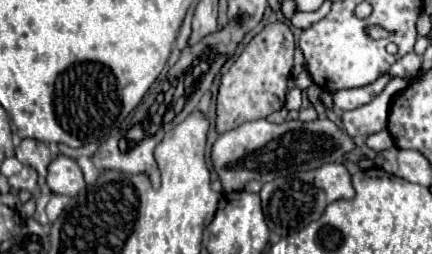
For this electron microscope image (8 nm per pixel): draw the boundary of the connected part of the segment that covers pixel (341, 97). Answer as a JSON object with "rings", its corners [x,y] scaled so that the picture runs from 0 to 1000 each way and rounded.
{"rings":[[[889,291],[889,299],[880,299],[870,323],[861,323],[852,339],[810,346],[810,354],[782,354],[782,362],[773,362],[773,417],[787,425],[787,433],[833,425],[833,417],[852,409],[866,378],[875,378],[894,346],[898,315],[903,315],[903,299]]]}

